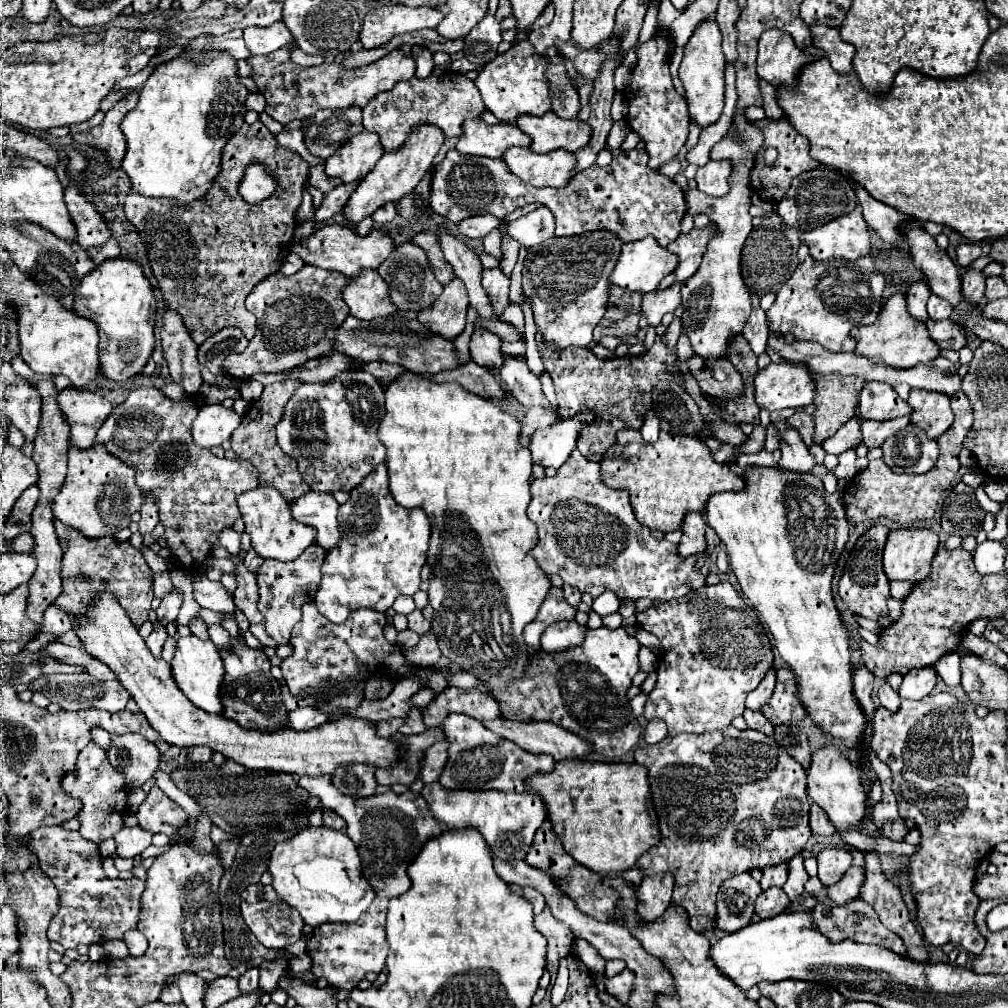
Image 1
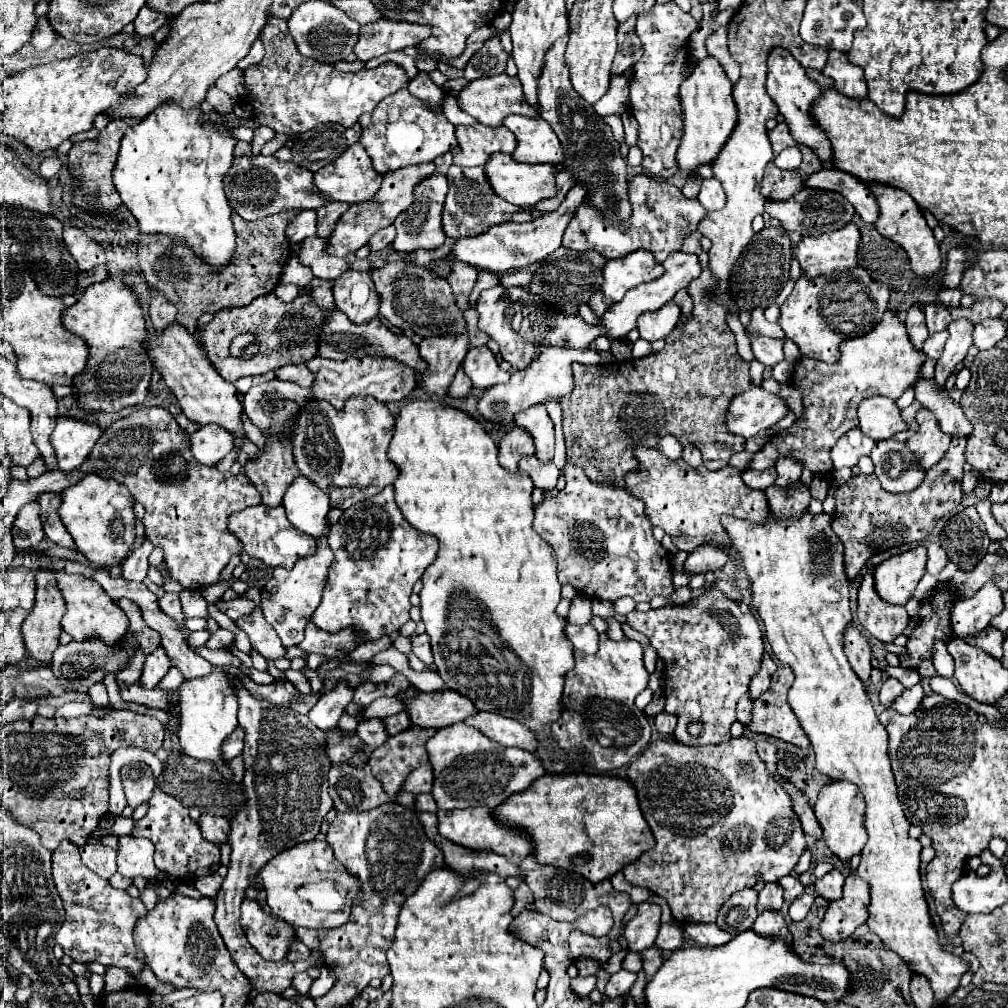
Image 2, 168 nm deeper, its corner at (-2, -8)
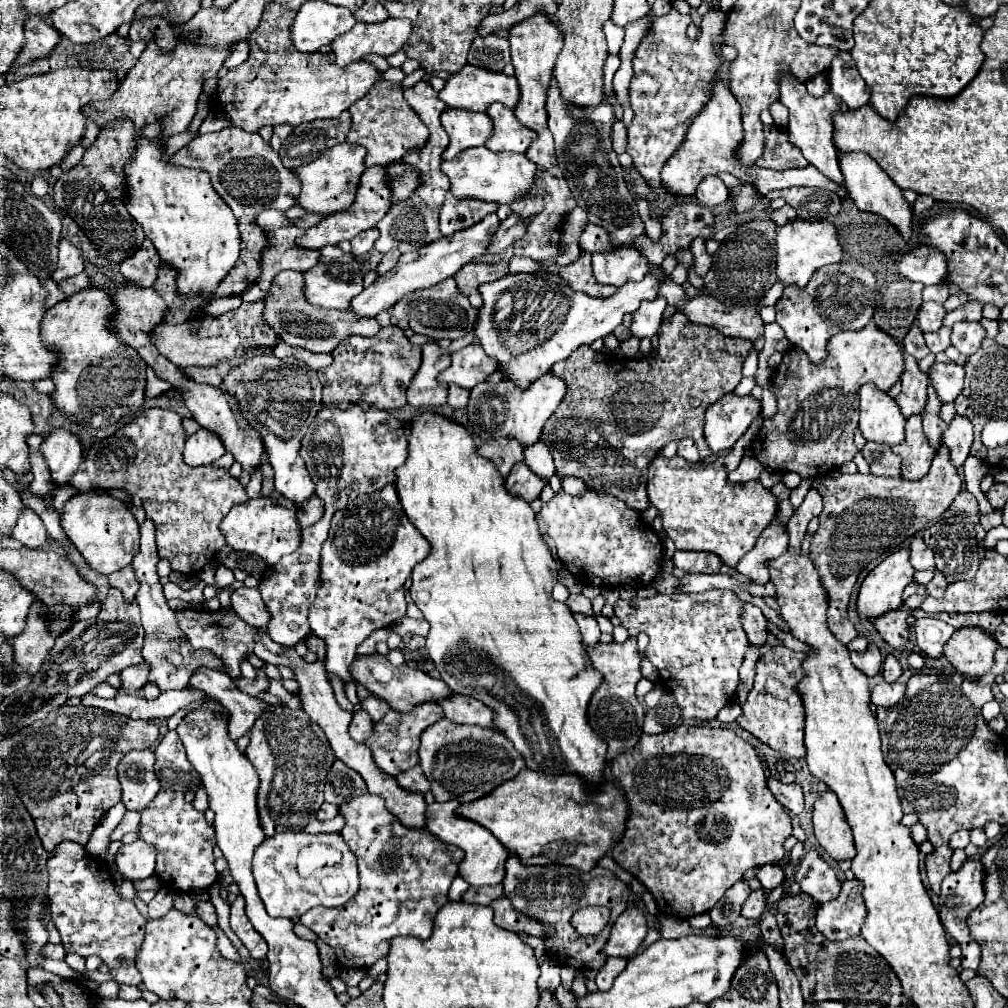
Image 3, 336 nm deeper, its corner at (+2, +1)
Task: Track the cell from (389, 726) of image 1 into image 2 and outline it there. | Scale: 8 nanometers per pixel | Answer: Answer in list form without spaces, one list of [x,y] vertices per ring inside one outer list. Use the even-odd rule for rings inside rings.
[[[371,718],[371,720],[359,722],[357,734],[359,734],[359,738],[367,744],[369,750],[379,748],[379,746],[385,742],[385,738],[389,738],[389,734],[387,734],[387,730],[385,730],[385,722],[383,722],[381,718]]]

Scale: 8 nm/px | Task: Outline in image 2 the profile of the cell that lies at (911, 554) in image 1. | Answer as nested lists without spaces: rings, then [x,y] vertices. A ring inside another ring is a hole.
[[[917,546],[913,550],[895,554],[883,560],[875,568],[875,586],[877,594],[889,604],[905,604],[913,594],[915,586],[925,574],[927,548]]]

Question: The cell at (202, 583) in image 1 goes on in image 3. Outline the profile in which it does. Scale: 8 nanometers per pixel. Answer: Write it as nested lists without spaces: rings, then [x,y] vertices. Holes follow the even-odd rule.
[[[247,587],[237,589],[231,595],[231,607],[251,627],[265,629],[271,621],[271,613],[269,613],[267,605],[263,603],[259,589],[247,589]]]

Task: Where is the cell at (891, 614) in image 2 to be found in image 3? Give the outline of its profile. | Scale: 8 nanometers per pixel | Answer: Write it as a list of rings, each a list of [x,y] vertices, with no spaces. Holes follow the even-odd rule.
[[[905,611],[885,613],[885,617],[879,617],[877,621],[873,621],[873,625],[877,627],[877,631],[881,633],[881,637],[883,637],[895,651],[903,651],[903,649],[907,647],[911,629],[909,629],[909,625],[907,625],[907,613],[905,613]]]

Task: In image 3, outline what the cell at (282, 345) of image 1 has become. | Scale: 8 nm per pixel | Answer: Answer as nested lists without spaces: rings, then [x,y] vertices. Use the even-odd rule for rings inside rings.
[[[263,299],[255,303],[241,303],[239,309],[227,311],[221,317],[211,317],[207,315],[201,319],[199,331],[191,331],[189,323],[183,325],[157,325],[153,329],[151,343],[159,349],[161,355],[165,355],[173,365],[177,367],[191,367],[191,365],[217,365],[219,361],[233,359],[235,355],[241,355],[251,349],[271,349],[273,345],[279,343],[277,335],[265,321],[261,321],[261,309],[263,309]]]

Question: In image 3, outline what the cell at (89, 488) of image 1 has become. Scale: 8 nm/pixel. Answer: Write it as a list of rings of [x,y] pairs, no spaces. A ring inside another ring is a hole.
[[[103,491],[79,493],[69,499],[61,511],[61,525],[69,541],[85,557],[87,565],[101,575],[111,575],[131,565],[139,549],[139,523],[123,501],[113,499]]]

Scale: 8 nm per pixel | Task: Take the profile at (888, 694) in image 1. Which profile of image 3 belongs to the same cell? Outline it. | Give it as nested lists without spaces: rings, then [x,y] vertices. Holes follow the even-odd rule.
[[[887,655],[885,661],[883,661],[883,677],[885,677],[885,681],[887,683],[895,683],[901,677],[901,673],[903,673],[903,667],[897,661],[897,657]]]

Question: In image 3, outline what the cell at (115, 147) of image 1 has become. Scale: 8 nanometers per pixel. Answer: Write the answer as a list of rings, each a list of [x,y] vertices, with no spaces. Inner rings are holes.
[[[129,121],[105,125],[105,129],[99,131],[97,141],[85,151],[81,163],[71,171],[61,173],[53,187],[55,205],[75,219],[75,223],[85,231],[99,255],[109,263],[125,261],[145,241],[141,225],[137,225],[137,221],[125,207],[125,167],[131,163],[129,157],[133,157],[135,149],[137,135],[133,133],[133,125],[129,125]]]

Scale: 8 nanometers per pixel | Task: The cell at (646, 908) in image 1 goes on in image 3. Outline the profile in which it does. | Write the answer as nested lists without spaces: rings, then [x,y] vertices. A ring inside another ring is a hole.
[[[629,905],[619,919],[613,923],[609,941],[605,943],[605,953],[611,957],[633,957],[647,935],[645,915],[637,905]]]

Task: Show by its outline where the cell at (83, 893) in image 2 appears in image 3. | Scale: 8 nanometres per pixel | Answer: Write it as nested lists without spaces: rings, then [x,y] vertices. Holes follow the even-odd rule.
[[[63,841],[57,845],[55,855],[47,861],[47,869],[47,897],[51,901],[51,915],[65,951],[77,953],[81,957],[95,953],[111,969],[111,977],[117,983],[139,985],[141,975],[135,969],[135,957],[141,949],[147,921],[137,911],[133,901],[119,897],[115,887],[101,887],[101,881],[109,875],[107,867],[91,857],[85,847],[73,841]]]

